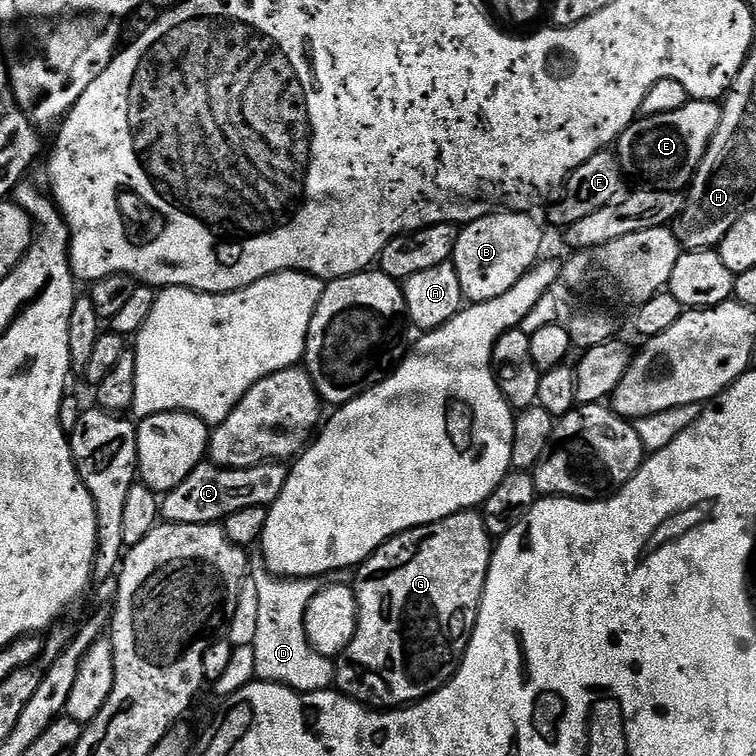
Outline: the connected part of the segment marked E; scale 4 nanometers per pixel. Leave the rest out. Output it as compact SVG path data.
M689 99L682 110L672 110L670 114L641 115L614 145L620 163L633 177L641 176L647 187L667 192L687 189L718 130L721 111L715 100Z

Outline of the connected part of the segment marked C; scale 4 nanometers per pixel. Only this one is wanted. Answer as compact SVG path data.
M211 462L197 466L174 490L163 493L159 515L170 524L220 524L230 514L250 506L268 508L282 494L289 469L280 462L259 464L253 468L217 468Z

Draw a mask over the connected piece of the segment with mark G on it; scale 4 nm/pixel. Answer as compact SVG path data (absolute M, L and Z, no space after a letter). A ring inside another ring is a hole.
M476 510L450 514L433 524L423 524L417 528L400 532L393 540L386 541L373 556L369 556L363 564L355 569L354 589L357 602L357 628L353 640L335 661L335 687L344 695L349 696L351 700L357 700L359 704L373 710L395 710L409 704L415 704L417 700L423 700L425 696L437 692L455 674L456 667L460 664L460 660L464 657L464 651L468 648L478 618L478 610L482 602L482 594L486 586L488 567L492 561L493 551L494 537L486 530L483 515Z

